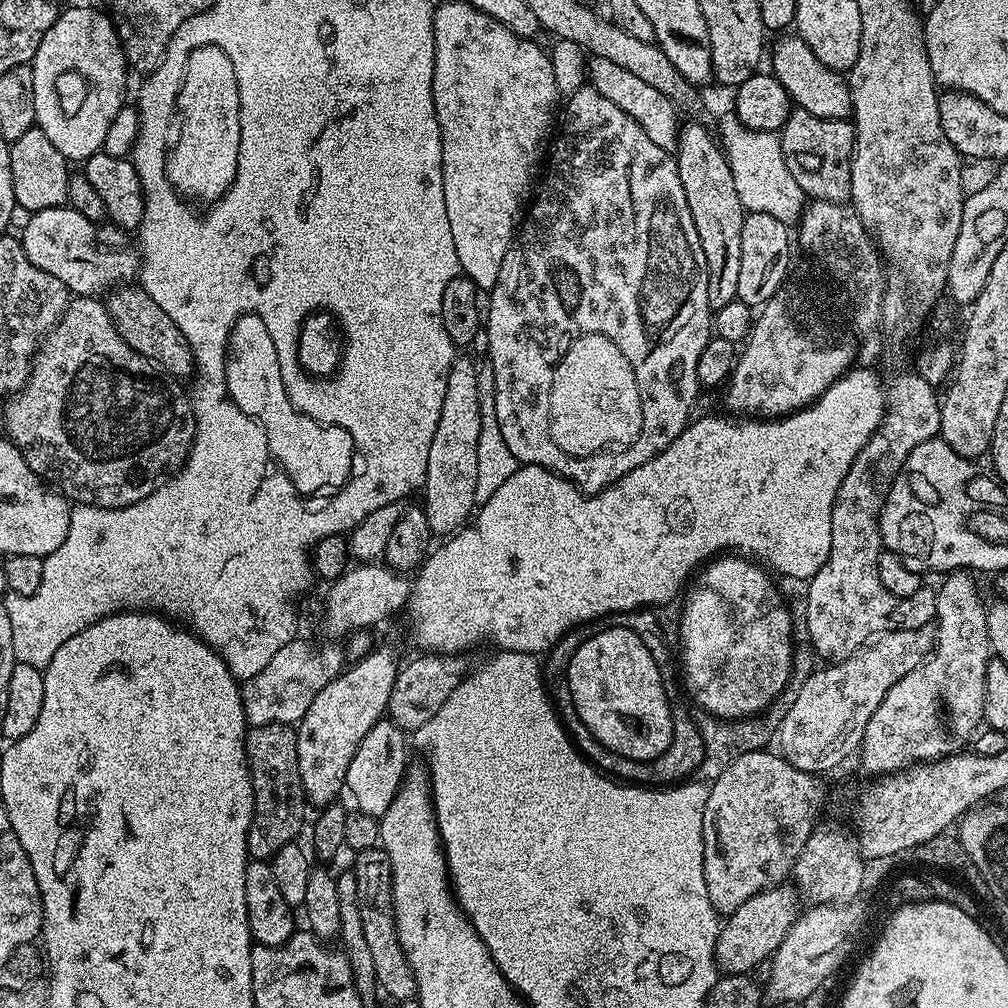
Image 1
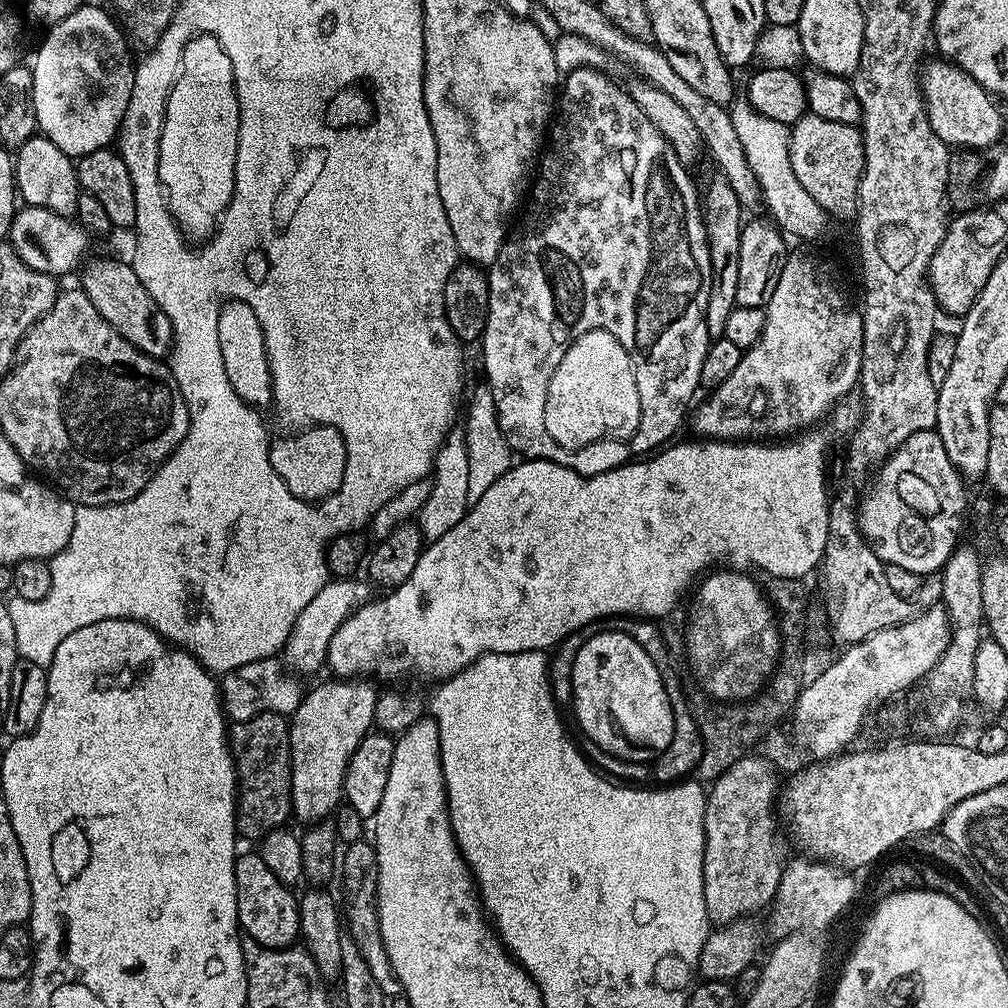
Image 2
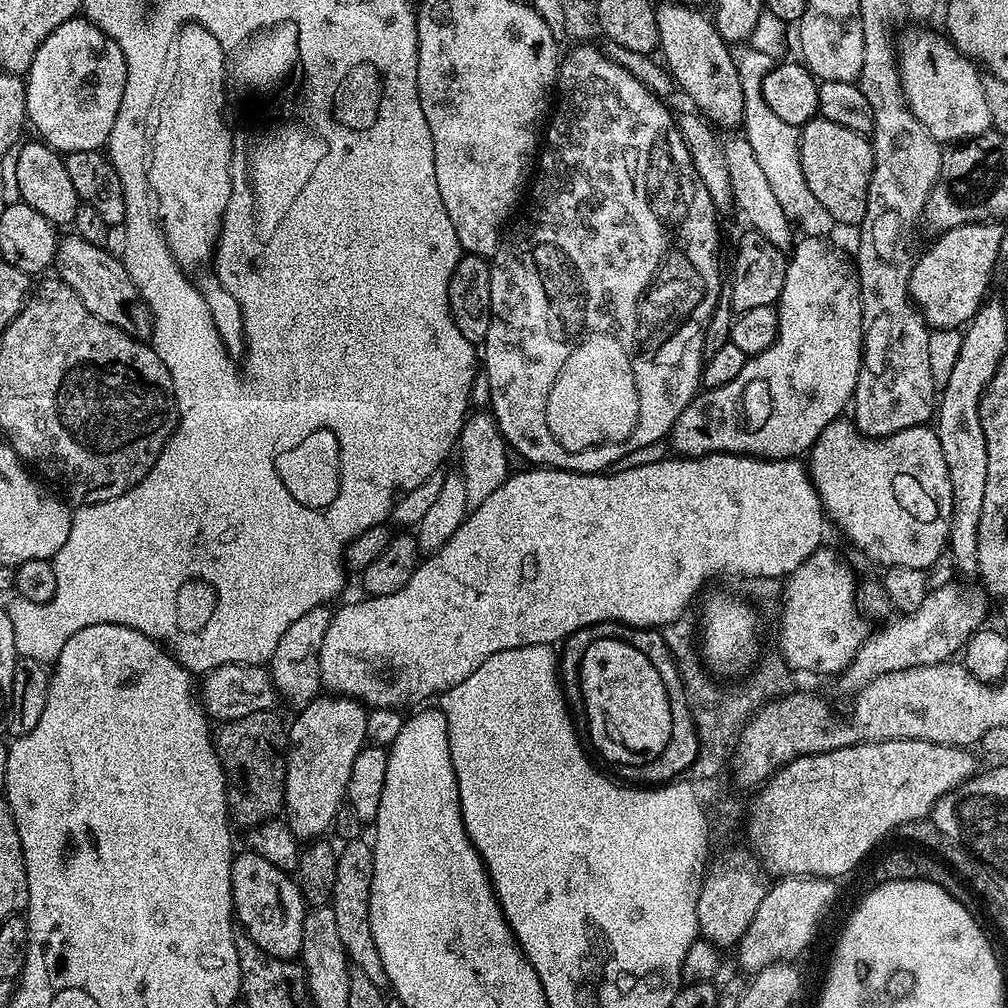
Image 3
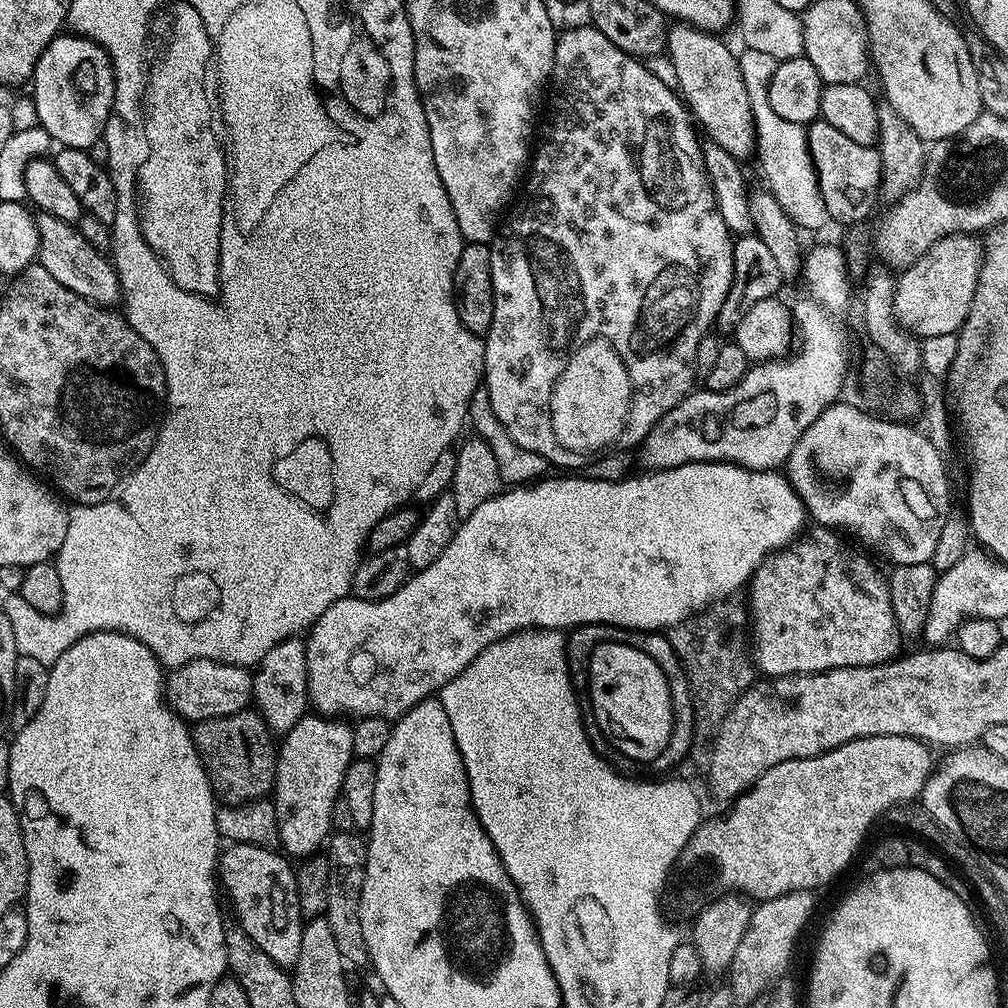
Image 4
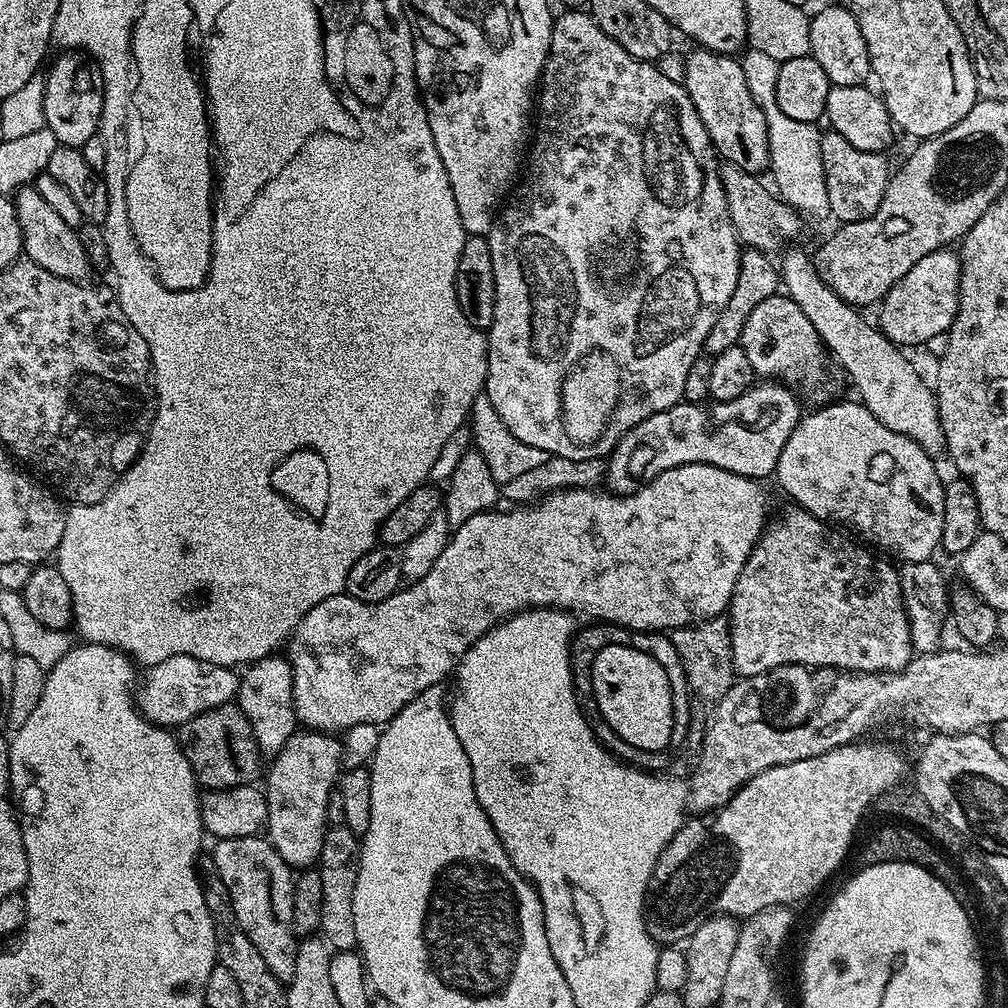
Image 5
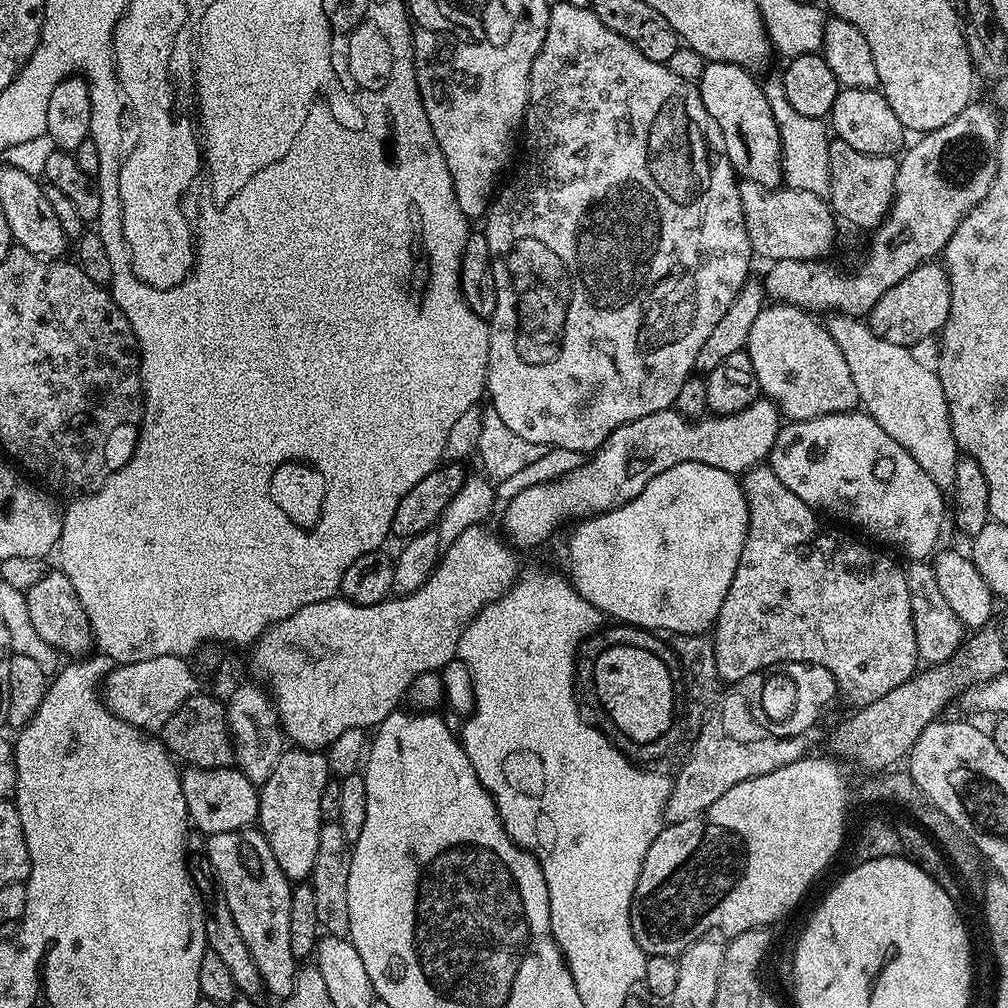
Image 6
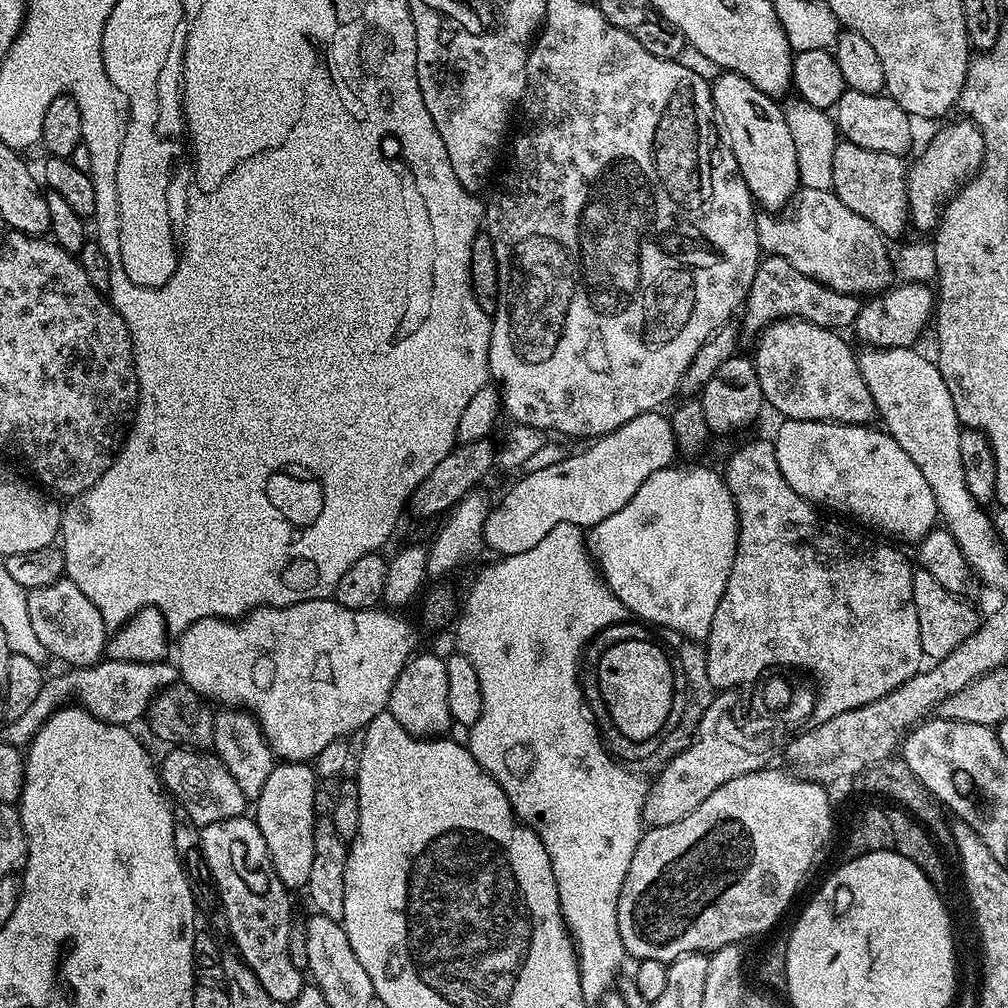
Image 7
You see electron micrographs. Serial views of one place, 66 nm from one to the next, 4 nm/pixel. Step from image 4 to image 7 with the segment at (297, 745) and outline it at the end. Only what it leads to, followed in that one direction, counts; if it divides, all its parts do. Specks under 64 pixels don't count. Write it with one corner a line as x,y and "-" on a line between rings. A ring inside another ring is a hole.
280,762
270,770
270,778
262,785
262,794
254,801
254,819
258,830
262,830
262,838
266,838
266,850
270,854
270,862
278,874
284,887
289,890
307,889
310,882
310,869
314,863
314,826
317,822
314,810
314,794
318,775
315,767
308,762

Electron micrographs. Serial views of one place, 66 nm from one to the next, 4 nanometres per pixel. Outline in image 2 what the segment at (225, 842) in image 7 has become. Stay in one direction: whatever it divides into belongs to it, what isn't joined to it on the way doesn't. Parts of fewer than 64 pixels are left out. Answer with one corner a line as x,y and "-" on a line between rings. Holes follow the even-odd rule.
259,854
241,855
236,861
238,886
238,918
243,935
263,948
290,948
300,936
300,909
293,889
282,883
278,874
266,866

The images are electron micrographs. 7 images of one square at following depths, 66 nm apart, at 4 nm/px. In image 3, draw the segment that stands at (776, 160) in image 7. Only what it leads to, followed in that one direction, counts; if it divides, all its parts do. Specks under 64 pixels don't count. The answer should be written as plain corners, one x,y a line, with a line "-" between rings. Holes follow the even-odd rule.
664,4
656,8
656,21
660,31
659,55
678,85
693,100
695,107
709,121
732,130
744,123
742,82
738,82
736,56
727,40
718,34
713,17
703,16
688,4

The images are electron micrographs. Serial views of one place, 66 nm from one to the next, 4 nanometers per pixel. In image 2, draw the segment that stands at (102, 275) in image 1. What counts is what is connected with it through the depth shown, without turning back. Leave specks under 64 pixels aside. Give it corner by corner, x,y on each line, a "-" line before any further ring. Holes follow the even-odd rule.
24,206
12,218
7,243
16,251
18,258
26,262
30,270
61,278
60,276
66,275
67,272
75,273
81,267
82,261
89,255
87,252
90,237
75,219
59,216
45,208

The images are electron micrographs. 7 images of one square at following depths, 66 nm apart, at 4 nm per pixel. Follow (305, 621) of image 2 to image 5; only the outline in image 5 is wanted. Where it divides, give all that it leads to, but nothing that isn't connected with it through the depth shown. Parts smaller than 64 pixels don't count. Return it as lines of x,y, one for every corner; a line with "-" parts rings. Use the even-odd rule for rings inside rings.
273,654
247,665
240,676
235,703
246,714
256,745
265,757
277,756
298,730
296,709
292,706
292,668
283,655

